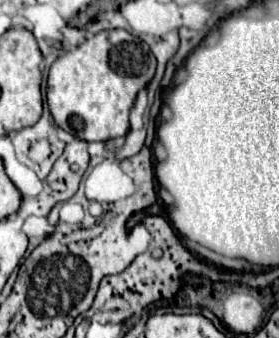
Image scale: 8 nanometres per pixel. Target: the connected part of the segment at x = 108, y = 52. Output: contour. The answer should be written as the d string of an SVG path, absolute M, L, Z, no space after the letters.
M103 30L75 50L61 54L49 70L47 104L59 128L85 140L111 140L129 132L129 112L135 96L153 80L157 60L141 38L127 30Z

